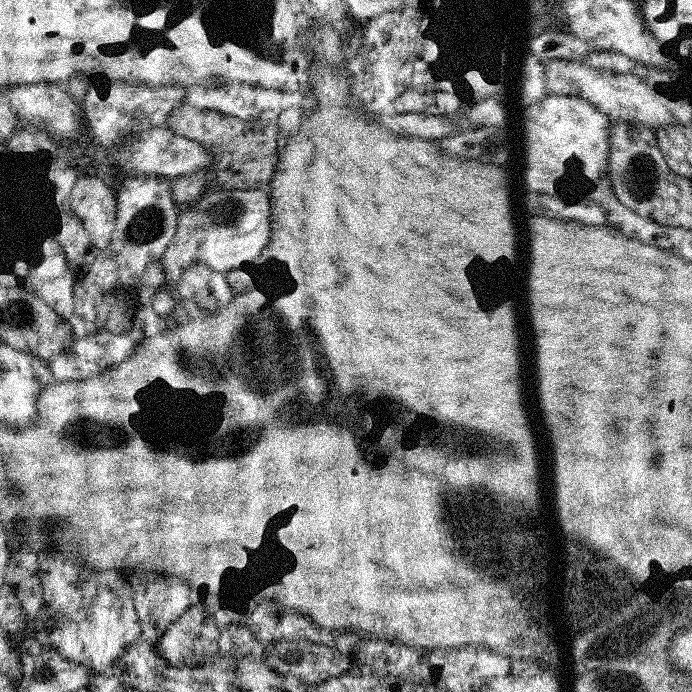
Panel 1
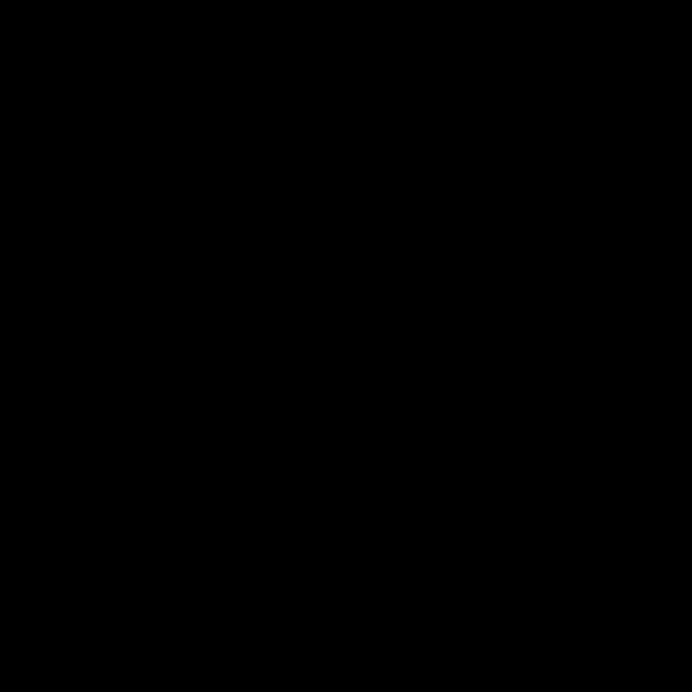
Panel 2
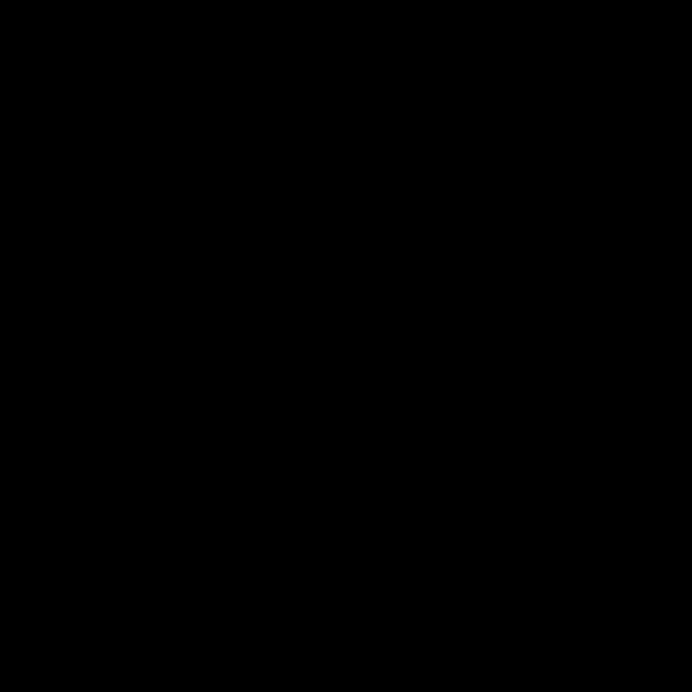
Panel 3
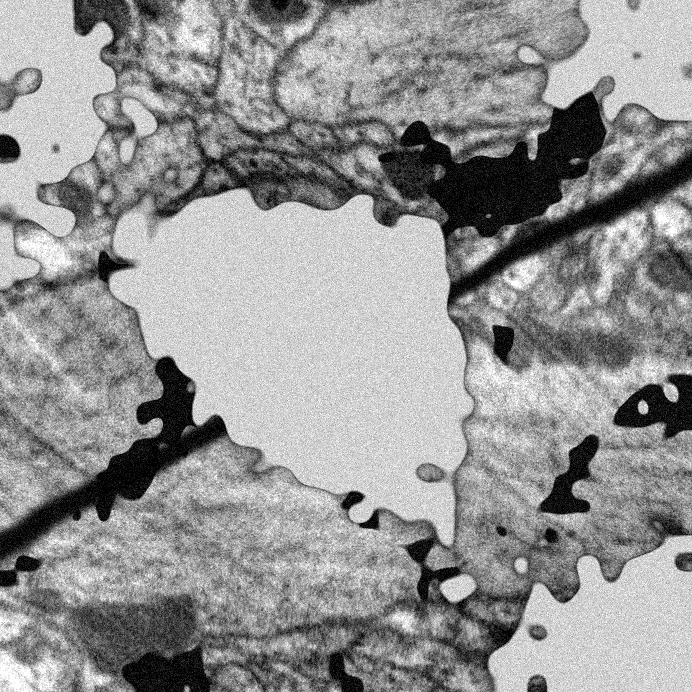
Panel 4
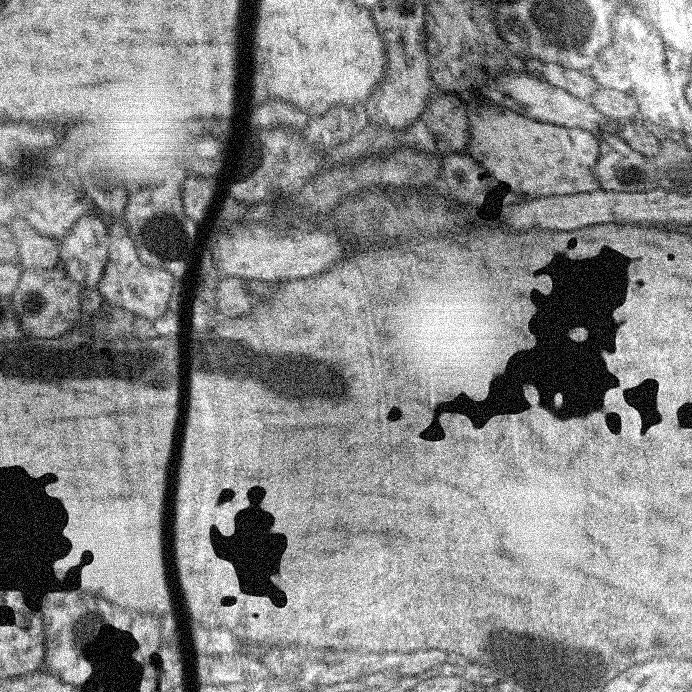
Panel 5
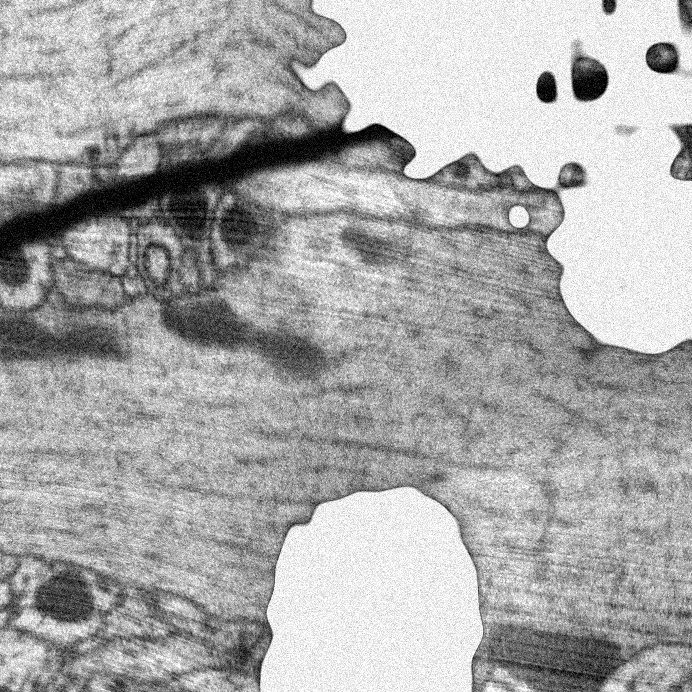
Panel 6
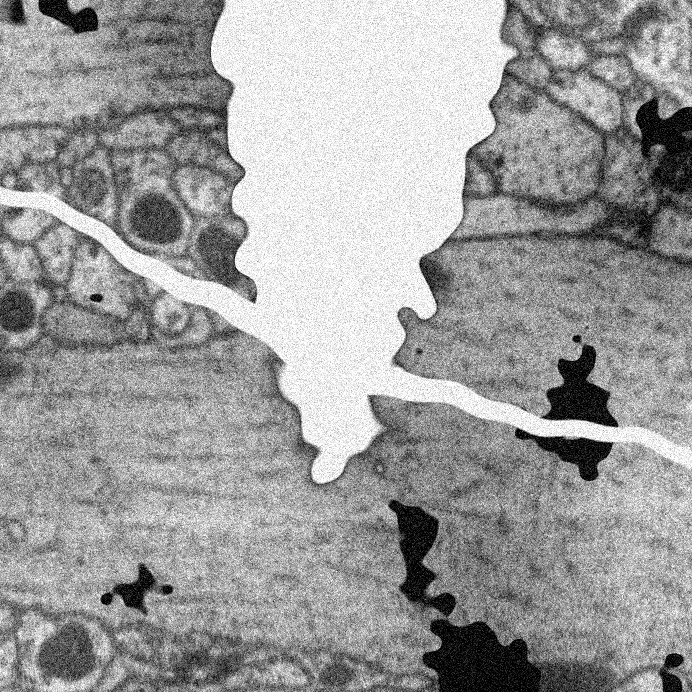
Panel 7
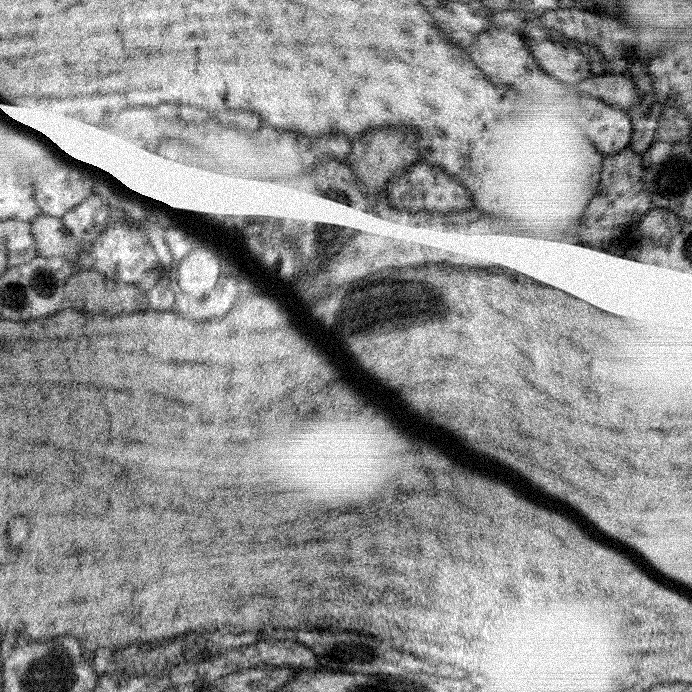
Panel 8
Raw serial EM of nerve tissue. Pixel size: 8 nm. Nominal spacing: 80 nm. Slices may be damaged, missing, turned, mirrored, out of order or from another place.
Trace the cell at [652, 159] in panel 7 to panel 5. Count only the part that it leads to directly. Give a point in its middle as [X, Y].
[683, 174]

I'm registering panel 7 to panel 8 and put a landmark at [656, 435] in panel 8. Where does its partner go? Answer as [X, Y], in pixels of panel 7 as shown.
[671, 363]

